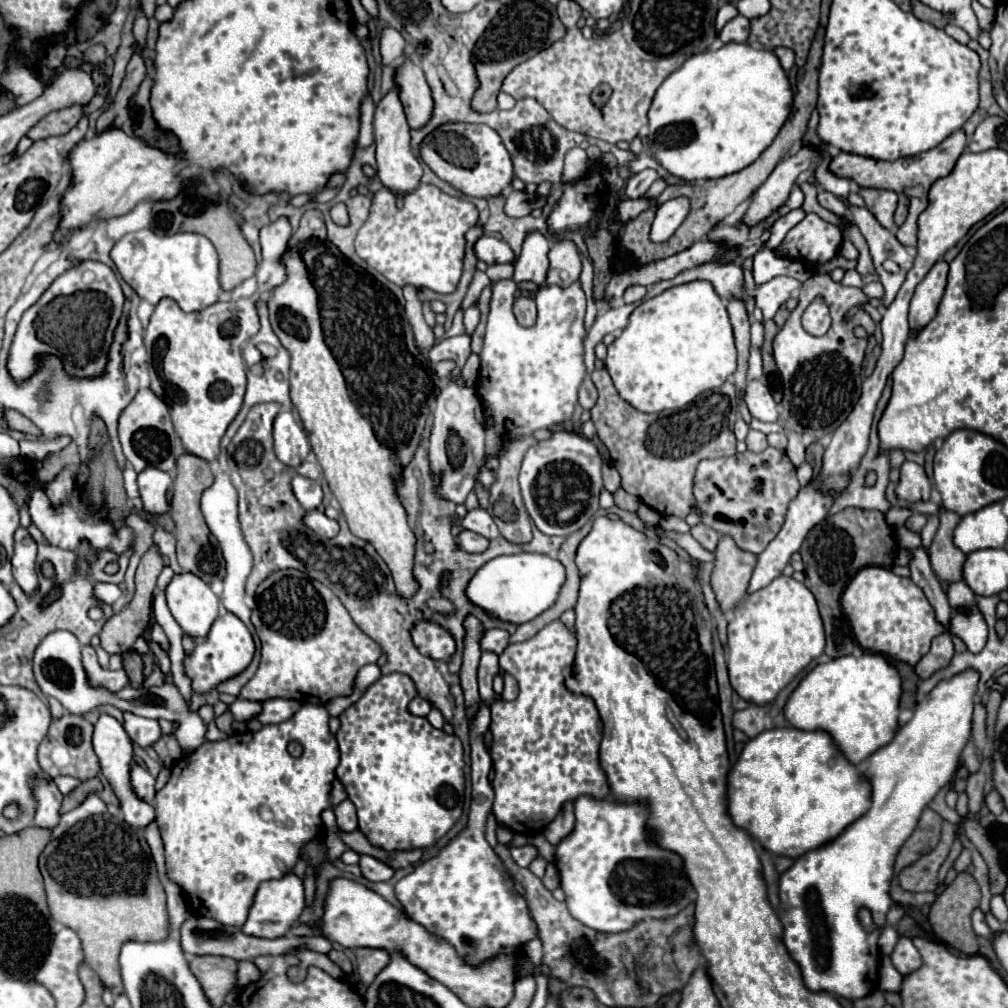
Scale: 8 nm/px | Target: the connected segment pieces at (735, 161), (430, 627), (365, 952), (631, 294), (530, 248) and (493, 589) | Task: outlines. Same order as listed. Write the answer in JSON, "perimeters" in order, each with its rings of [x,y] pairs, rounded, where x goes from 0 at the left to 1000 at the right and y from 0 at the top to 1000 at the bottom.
{"perimeters":[[[[718,44],[712,50],[700,50],[683,58],[677,67],[667,71],[653,87],[643,119],[647,155],[671,177],[681,181],[694,177],[716,177],[746,163],[770,137],[786,109],[786,85],[766,50],[746,48],[744,44]]],[[[415,617],[409,623],[409,635],[419,641],[421,651],[429,651],[433,655],[446,655],[452,645],[450,633],[431,617]]],[[[355,940],[353,942],[353,952],[355,952],[355,970],[359,976],[367,976],[373,966],[385,958],[387,946],[383,942],[371,942],[371,940]]],[[[625,284],[619,294],[617,294],[617,300],[635,300],[641,292],[641,286],[639,284]]],[[[530,228],[524,230],[518,242],[518,250],[514,258],[510,260],[510,278],[520,280],[526,278],[530,282],[540,282],[542,280],[542,270],[544,270],[544,250],[546,250],[548,238],[540,234],[538,230]]],[[[516,548],[508,552],[494,552],[482,558],[472,571],[464,579],[464,593],[466,597],[480,603],[484,609],[510,619],[520,619],[540,605],[544,605],[554,589],[558,579],[562,577],[562,563],[556,556],[546,554],[542,550],[530,548]]]]}

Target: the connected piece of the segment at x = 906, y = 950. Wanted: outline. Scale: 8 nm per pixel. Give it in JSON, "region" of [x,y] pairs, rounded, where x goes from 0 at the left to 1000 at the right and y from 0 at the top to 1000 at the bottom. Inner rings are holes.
{"region":[[[893,929],[893,931],[891,931],[889,940],[887,940],[887,944],[883,946],[883,952],[885,952],[887,960],[889,960],[893,966],[897,966],[897,968],[903,966],[903,964],[907,964],[907,962],[911,962],[911,960],[913,960],[913,954],[915,954],[913,944],[911,944],[909,938],[905,937],[905,933],[899,931],[899,929]]]}

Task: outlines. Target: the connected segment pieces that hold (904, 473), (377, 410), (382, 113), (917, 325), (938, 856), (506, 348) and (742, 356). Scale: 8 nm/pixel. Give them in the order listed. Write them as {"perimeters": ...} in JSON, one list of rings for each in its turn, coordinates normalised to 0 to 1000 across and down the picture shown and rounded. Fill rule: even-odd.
{"perimeters":[[[[897,458],[893,462],[893,476],[889,480],[889,492],[897,498],[919,498],[923,496],[923,476],[917,464],[909,458]]],[[[302,218],[290,232],[288,246],[280,256],[286,278],[276,284],[266,298],[268,319],[280,343],[290,353],[290,401],[308,431],[310,448],[319,462],[327,486],[337,498],[347,528],[373,544],[389,567],[393,587],[399,593],[409,593],[415,585],[409,569],[413,532],[405,522],[403,504],[393,490],[393,482],[399,476],[397,468],[411,454],[427,413],[427,403],[431,403],[431,367],[409,339],[409,325],[397,298],[363,268],[341,256],[335,246],[323,238],[321,230],[319,218]]],[[[395,87],[385,91],[379,101],[373,105],[371,113],[371,143],[373,143],[373,171],[377,181],[393,192],[393,198],[397,200],[403,192],[413,188],[417,185],[419,177],[419,163],[407,149],[407,125],[401,115],[399,101],[395,97]]],[[[933,258],[927,262],[921,274],[909,284],[909,290],[903,300],[903,329],[913,329],[929,313],[931,302],[938,286],[938,274],[940,262]]],[[[937,815],[937,819],[935,819],[935,829],[933,829],[931,839],[929,839],[927,843],[923,843],[921,847],[917,847],[917,849],[915,849],[913,853],[909,853],[907,857],[899,859],[899,861],[891,867],[893,879],[895,879],[897,883],[903,883],[903,885],[929,883],[929,879],[931,879],[931,873],[929,873],[931,861],[933,861],[935,855],[938,853],[946,831],[948,831],[946,819],[940,817],[940,815]]],[[[496,278],[488,284],[490,292],[472,379],[472,389],[478,397],[482,419],[498,437],[504,438],[565,417],[573,399],[573,385],[581,371],[581,294],[575,278],[562,286],[534,284],[530,292],[534,315],[526,325],[516,323],[508,312],[512,288],[514,282],[510,278]]],[[[724,298],[722,300],[722,312],[724,312],[726,325],[728,325],[732,357],[736,361],[742,357],[742,343],[744,343],[744,319],[742,319],[738,300],[736,298]]]]}

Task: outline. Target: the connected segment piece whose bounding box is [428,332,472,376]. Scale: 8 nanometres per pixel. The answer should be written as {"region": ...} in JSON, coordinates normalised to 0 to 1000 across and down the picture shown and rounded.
{"region":[[[456,331],[456,333],[448,333],[442,337],[437,337],[435,341],[431,341],[425,349],[425,357],[435,359],[435,357],[450,357],[452,359],[452,367],[448,369],[448,373],[456,373],[456,365],[460,363],[462,355],[466,353],[466,331]]]}

